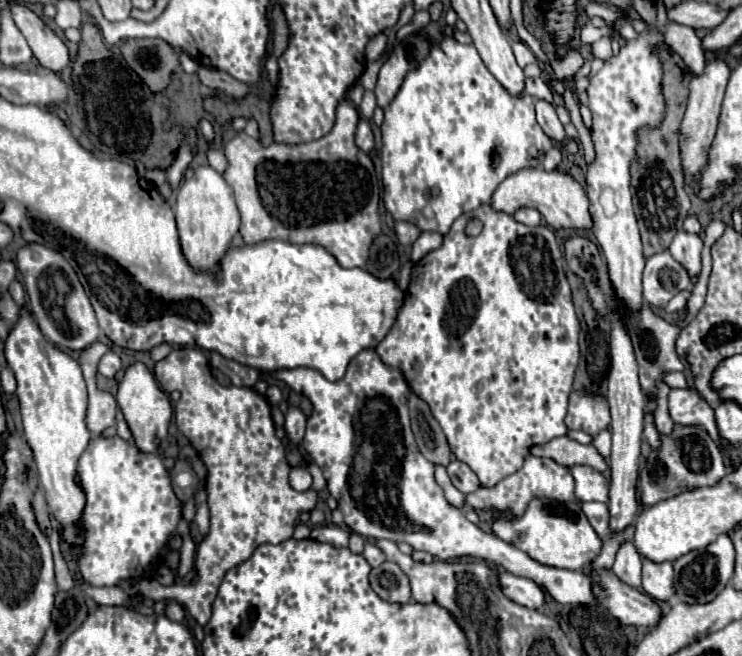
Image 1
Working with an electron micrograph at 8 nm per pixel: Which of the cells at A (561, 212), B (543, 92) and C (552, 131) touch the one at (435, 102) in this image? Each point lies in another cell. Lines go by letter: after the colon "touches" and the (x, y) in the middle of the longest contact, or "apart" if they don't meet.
A: touches (508, 176)
B: touches (530, 94)
C: touches (539, 124)

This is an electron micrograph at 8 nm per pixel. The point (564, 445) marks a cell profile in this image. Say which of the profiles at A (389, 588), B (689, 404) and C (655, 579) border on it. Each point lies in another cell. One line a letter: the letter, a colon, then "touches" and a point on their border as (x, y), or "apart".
A: apart
B: apart
C: apart

